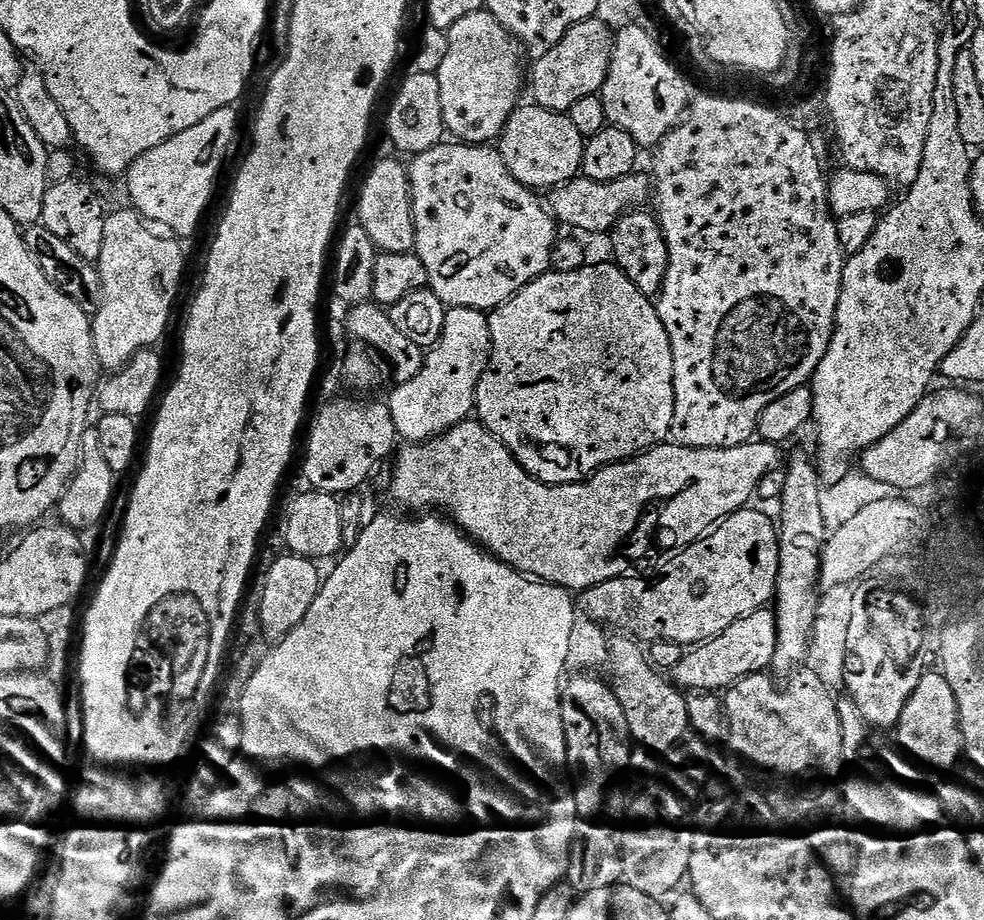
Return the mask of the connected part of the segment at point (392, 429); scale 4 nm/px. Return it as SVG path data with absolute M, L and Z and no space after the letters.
M349 397L336 398L322 405L310 426L304 476L315 491L346 494L360 489L358 487L377 462L390 456L395 449L398 433L387 403Z

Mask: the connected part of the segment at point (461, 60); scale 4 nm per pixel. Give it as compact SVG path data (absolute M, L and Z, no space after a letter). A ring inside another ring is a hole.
M487 10L466 14L466 18L458 18L454 26L446 33L444 56L440 59L440 67L436 69L438 90L442 98L442 118L445 129L452 132L457 141L466 144L487 145L495 141L503 132L510 114L521 103L520 97L520 56L516 53L517 41L500 25Z

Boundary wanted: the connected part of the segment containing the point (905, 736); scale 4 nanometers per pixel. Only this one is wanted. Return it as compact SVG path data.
M943 671L928 672L915 681L912 693L898 718L895 739L913 761L934 768L948 768L964 751L964 736L960 733L960 715L956 695Z

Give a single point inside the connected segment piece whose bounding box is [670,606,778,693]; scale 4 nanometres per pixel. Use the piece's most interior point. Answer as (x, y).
(747, 644)

